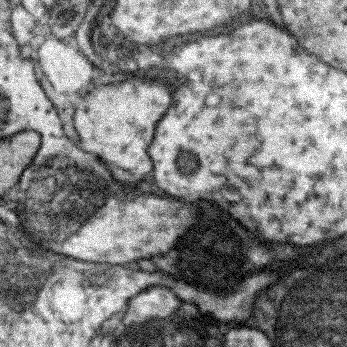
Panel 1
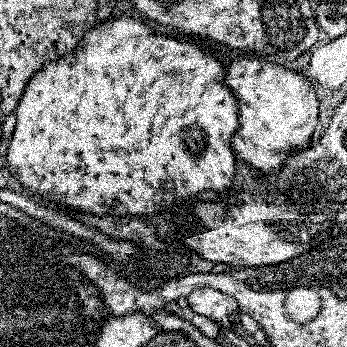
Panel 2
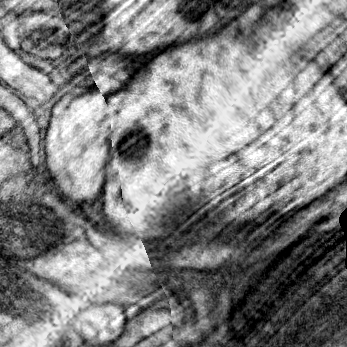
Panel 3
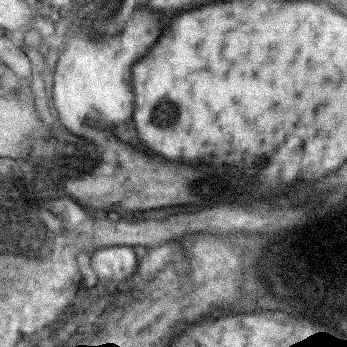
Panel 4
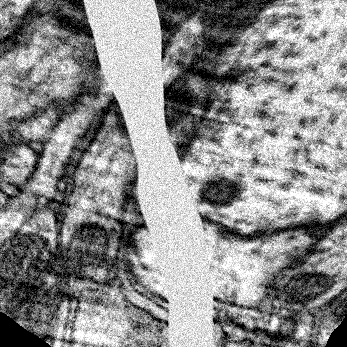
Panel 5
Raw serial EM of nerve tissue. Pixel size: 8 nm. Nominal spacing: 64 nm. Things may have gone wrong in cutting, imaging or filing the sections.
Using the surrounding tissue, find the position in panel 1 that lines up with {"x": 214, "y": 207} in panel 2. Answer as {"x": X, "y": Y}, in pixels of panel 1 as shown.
{"x": 191, "y": 204}

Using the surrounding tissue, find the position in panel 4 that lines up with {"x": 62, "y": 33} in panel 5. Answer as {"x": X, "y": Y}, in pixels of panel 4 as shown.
{"x": 250, "y": 273}

